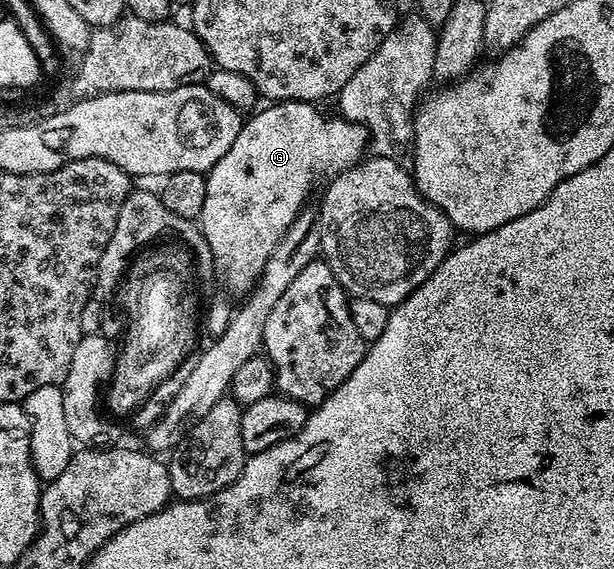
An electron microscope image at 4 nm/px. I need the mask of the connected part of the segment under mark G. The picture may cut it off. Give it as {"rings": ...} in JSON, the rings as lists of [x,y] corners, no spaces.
{"rings":[[[281,100],[279,102],[269,103],[268,108],[264,108],[261,112],[256,112],[252,117],[245,119],[238,130],[238,138],[234,138],[234,146],[230,146],[230,150],[226,150],[226,154],[222,154],[222,158],[218,158],[218,162],[210,171],[206,173],[206,202],[202,202],[202,214],[198,218],[198,227],[201,237],[210,246],[210,254],[212,255],[212,267],[215,275],[220,275],[220,280],[232,292],[240,292],[244,294],[249,291],[259,281],[262,270],[266,266],[266,262],[270,258],[270,254],[274,254],[274,246],[278,246],[278,242],[286,234],[286,230],[290,230],[290,226],[296,221],[296,215],[304,209],[308,196],[308,191],[312,188],[312,180],[319,178],[323,172],[327,174],[335,174],[345,168],[352,167],[353,164],[360,163],[365,155],[366,149],[369,147],[368,131],[361,124],[355,124],[350,120],[345,120],[339,114],[324,117],[319,112],[315,103],[307,100]]]}

